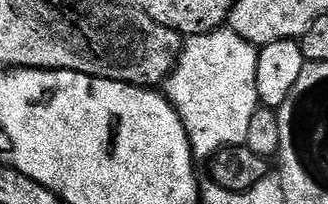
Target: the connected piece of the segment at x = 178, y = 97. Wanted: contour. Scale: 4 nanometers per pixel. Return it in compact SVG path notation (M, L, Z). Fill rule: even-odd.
M221 28L208 34L191 36L183 45L181 58L164 85L164 94L180 114L185 132L189 136L190 148L197 159L211 159L225 148L245 145L249 123L255 110L260 107L256 90L256 68L259 49L246 39L240 38L229 28Z

